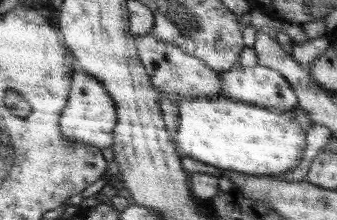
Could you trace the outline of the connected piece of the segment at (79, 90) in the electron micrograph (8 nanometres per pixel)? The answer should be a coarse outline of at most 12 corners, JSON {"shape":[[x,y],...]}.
{"shape":[[72,74],[60,132],[113,147],[115,104],[91,75]]}

